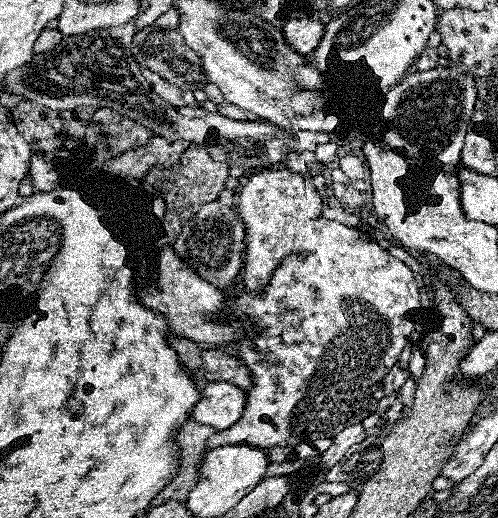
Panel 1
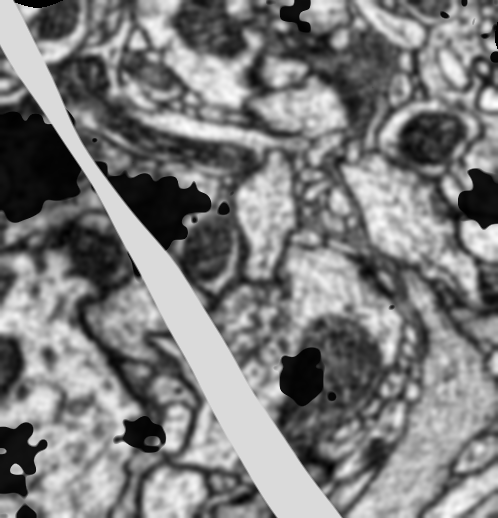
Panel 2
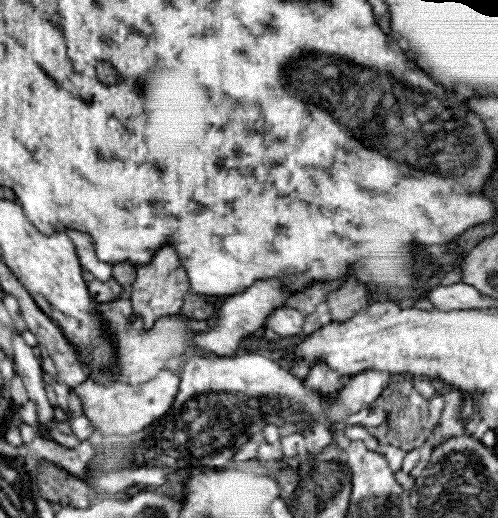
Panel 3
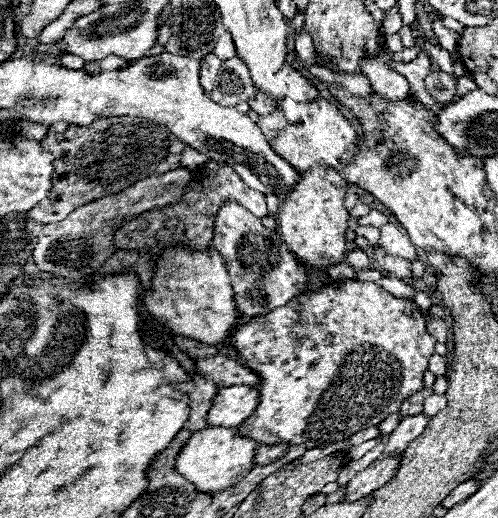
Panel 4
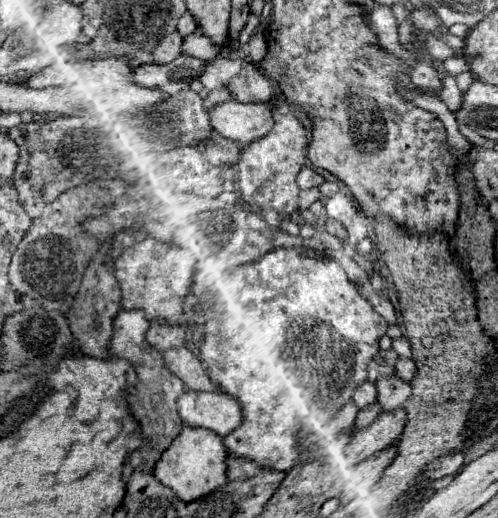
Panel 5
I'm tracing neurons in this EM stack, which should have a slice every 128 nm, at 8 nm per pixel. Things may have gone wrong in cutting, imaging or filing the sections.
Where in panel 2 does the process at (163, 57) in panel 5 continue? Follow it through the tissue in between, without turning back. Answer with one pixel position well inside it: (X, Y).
(131, 87)

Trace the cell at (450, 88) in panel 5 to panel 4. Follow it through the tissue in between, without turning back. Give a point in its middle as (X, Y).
(438, 55)

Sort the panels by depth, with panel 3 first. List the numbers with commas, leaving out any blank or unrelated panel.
3, 1, 2, 4, 5

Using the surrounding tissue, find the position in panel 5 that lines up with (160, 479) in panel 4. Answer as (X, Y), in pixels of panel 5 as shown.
(149, 494)

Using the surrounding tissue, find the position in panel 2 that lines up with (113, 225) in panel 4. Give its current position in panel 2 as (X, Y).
(64, 231)

